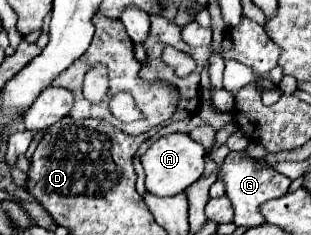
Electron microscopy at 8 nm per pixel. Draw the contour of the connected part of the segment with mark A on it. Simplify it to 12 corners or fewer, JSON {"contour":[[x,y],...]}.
{"contour":[[190,135],[156,139],[140,157],[146,189],[182,193],[206,149]]}

